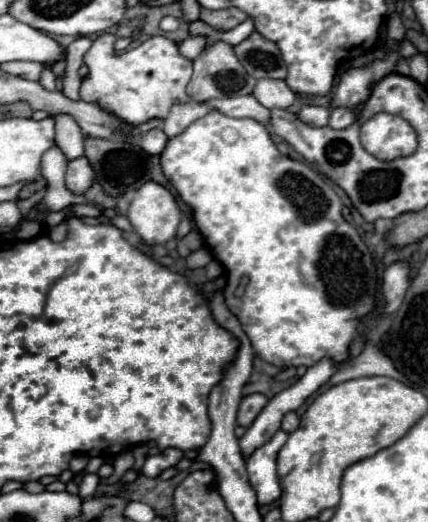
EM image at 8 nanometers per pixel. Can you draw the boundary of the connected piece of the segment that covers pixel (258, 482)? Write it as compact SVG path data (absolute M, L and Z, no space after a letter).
M279 429L265 445L257 447L245 459L249 485L255 489L259 505L269 505L281 497L281 485L277 479L277 453L285 445L287 437L289 435Z

